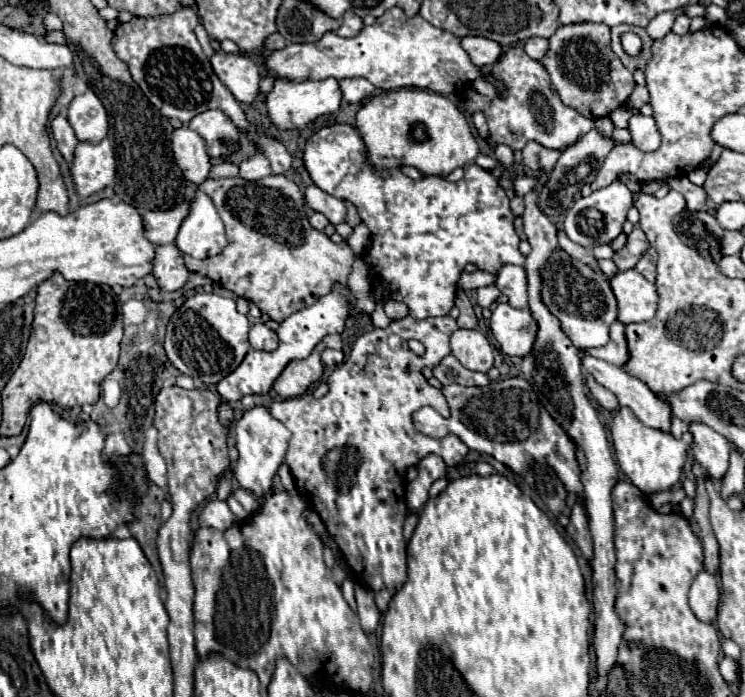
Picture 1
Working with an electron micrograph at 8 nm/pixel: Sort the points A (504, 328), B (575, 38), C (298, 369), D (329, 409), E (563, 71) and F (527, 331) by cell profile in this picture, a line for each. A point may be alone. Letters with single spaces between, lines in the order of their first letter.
A F
B E
C
D

